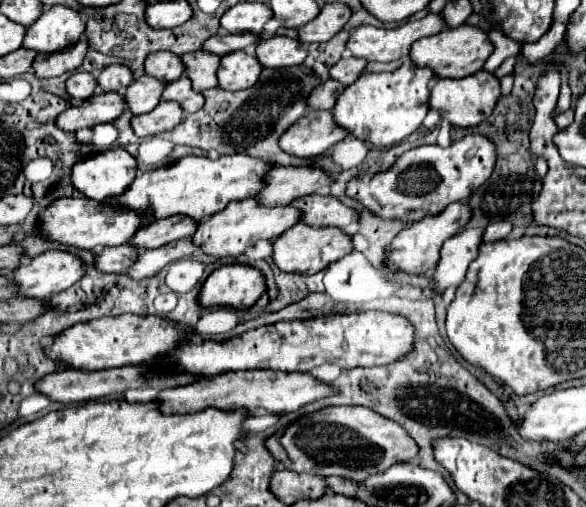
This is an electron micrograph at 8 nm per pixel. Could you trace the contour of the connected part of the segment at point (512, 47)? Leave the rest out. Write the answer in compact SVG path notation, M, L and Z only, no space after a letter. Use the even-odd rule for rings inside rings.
M490 31L490 39L492 39L492 43L496 45L496 51L494 51L492 59L488 59L488 63L484 63L484 69L492 73L506 57L516 55L522 45L516 43L514 39L510 39L510 37L506 37L506 35L500 33L500 31Z

